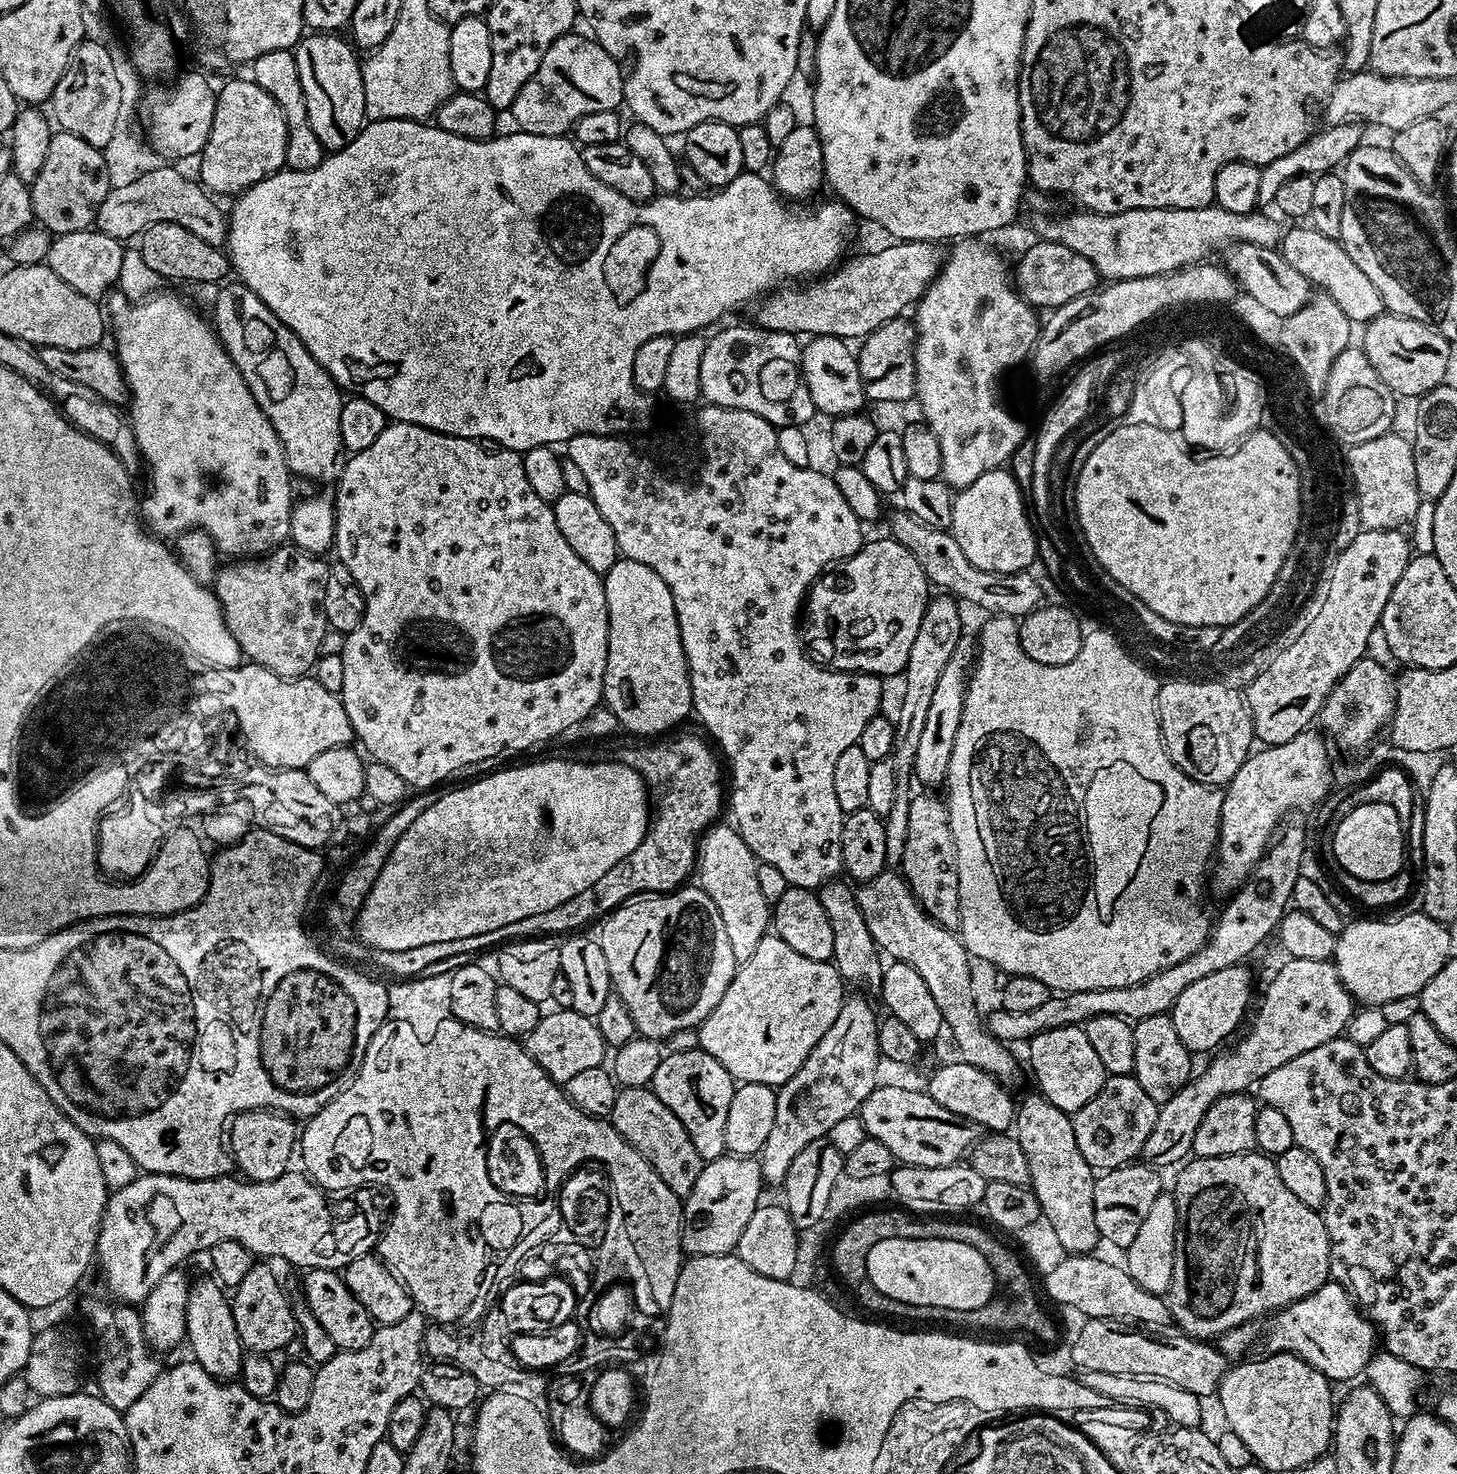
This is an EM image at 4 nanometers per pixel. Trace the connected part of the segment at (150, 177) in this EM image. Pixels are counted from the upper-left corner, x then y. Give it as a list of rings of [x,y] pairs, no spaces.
[[[168,166],[172,168],[156,168],[153,167],[151,170],[145,170],[140,176],[133,179],[132,182],[126,184],[126,186],[118,186],[117,188],[111,187],[106,194],[106,198],[102,198],[102,206],[98,206],[98,210],[96,211],[96,218],[94,221],[95,231],[101,232],[102,234],[106,234],[110,238],[114,238],[115,240],[119,240],[121,242],[128,242],[128,239],[133,236],[133,238],[139,237],[140,234],[147,230],[148,227],[153,226],[153,224],[158,222],[172,222],[178,223],[180,226],[184,226],[187,230],[190,230],[191,233],[198,235],[198,237],[202,238],[203,241],[208,242],[210,246],[214,246],[219,249],[223,249],[228,242],[228,216],[226,215],[225,209],[224,212],[219,208],[218,205],[215,204],[213,197],[209,195],[206,191],[203,184],[200,183],[199,179],[192,178],[192,180],[187,180],[186,177],[183,176],[182,173],[179,172],[179,167],[176,166]]]

